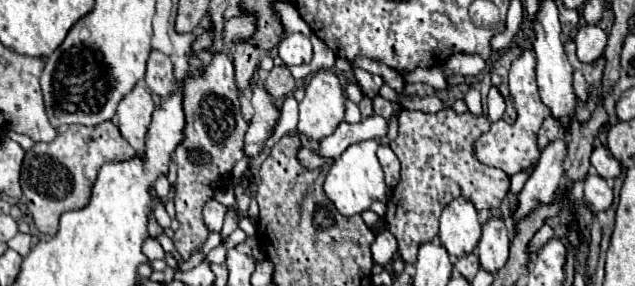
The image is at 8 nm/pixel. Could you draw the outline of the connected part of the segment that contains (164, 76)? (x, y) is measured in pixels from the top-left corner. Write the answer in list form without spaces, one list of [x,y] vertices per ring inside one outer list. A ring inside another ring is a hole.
[[[152,50],[146,66],[146,84],[158,96],[170,96],[176,90],[176,78],[170,56]]]

